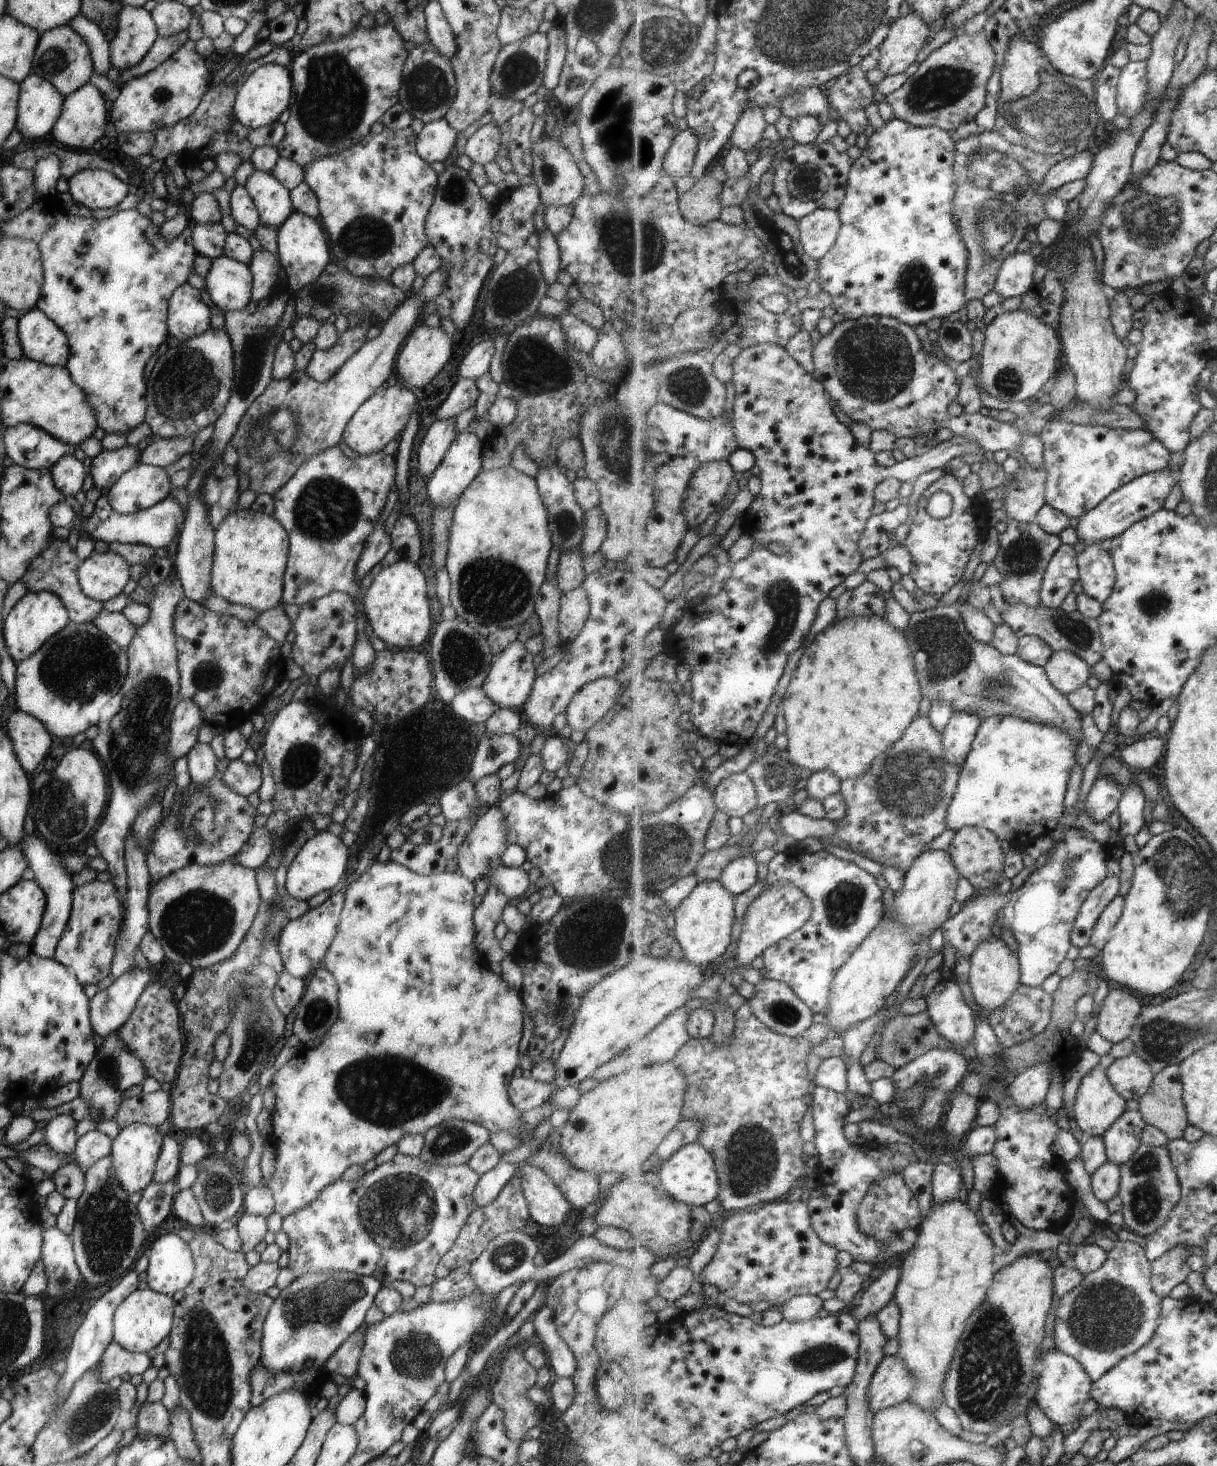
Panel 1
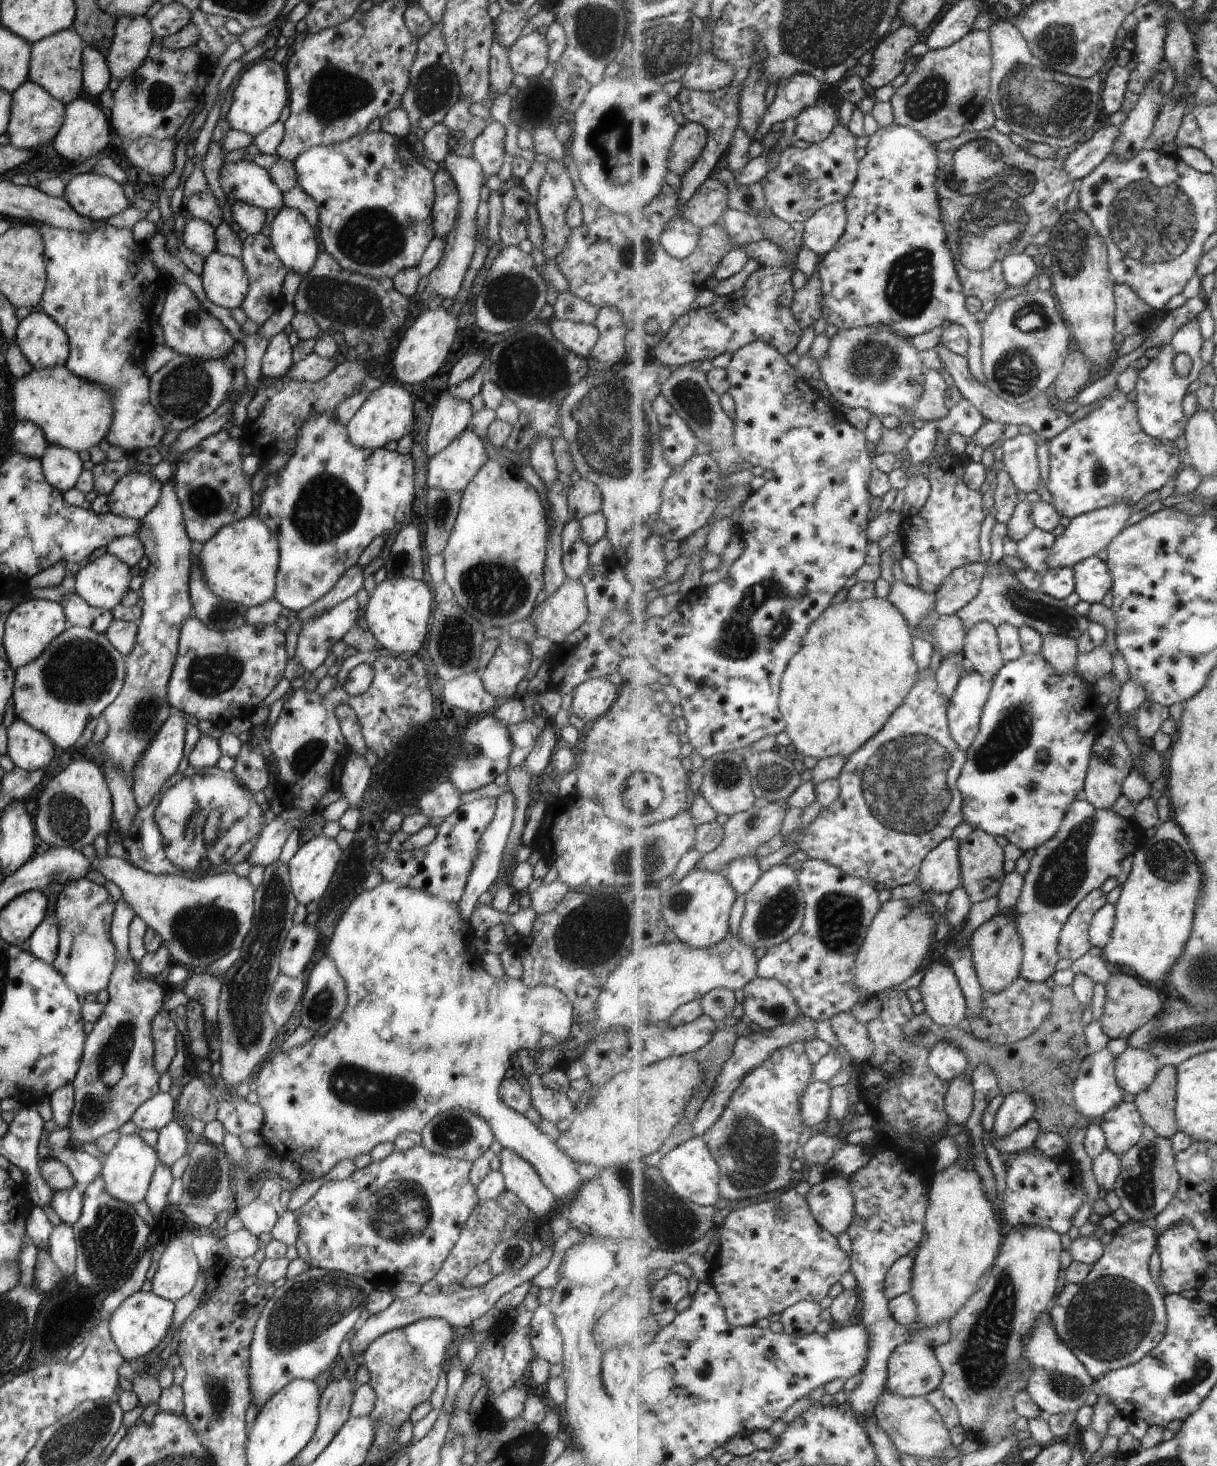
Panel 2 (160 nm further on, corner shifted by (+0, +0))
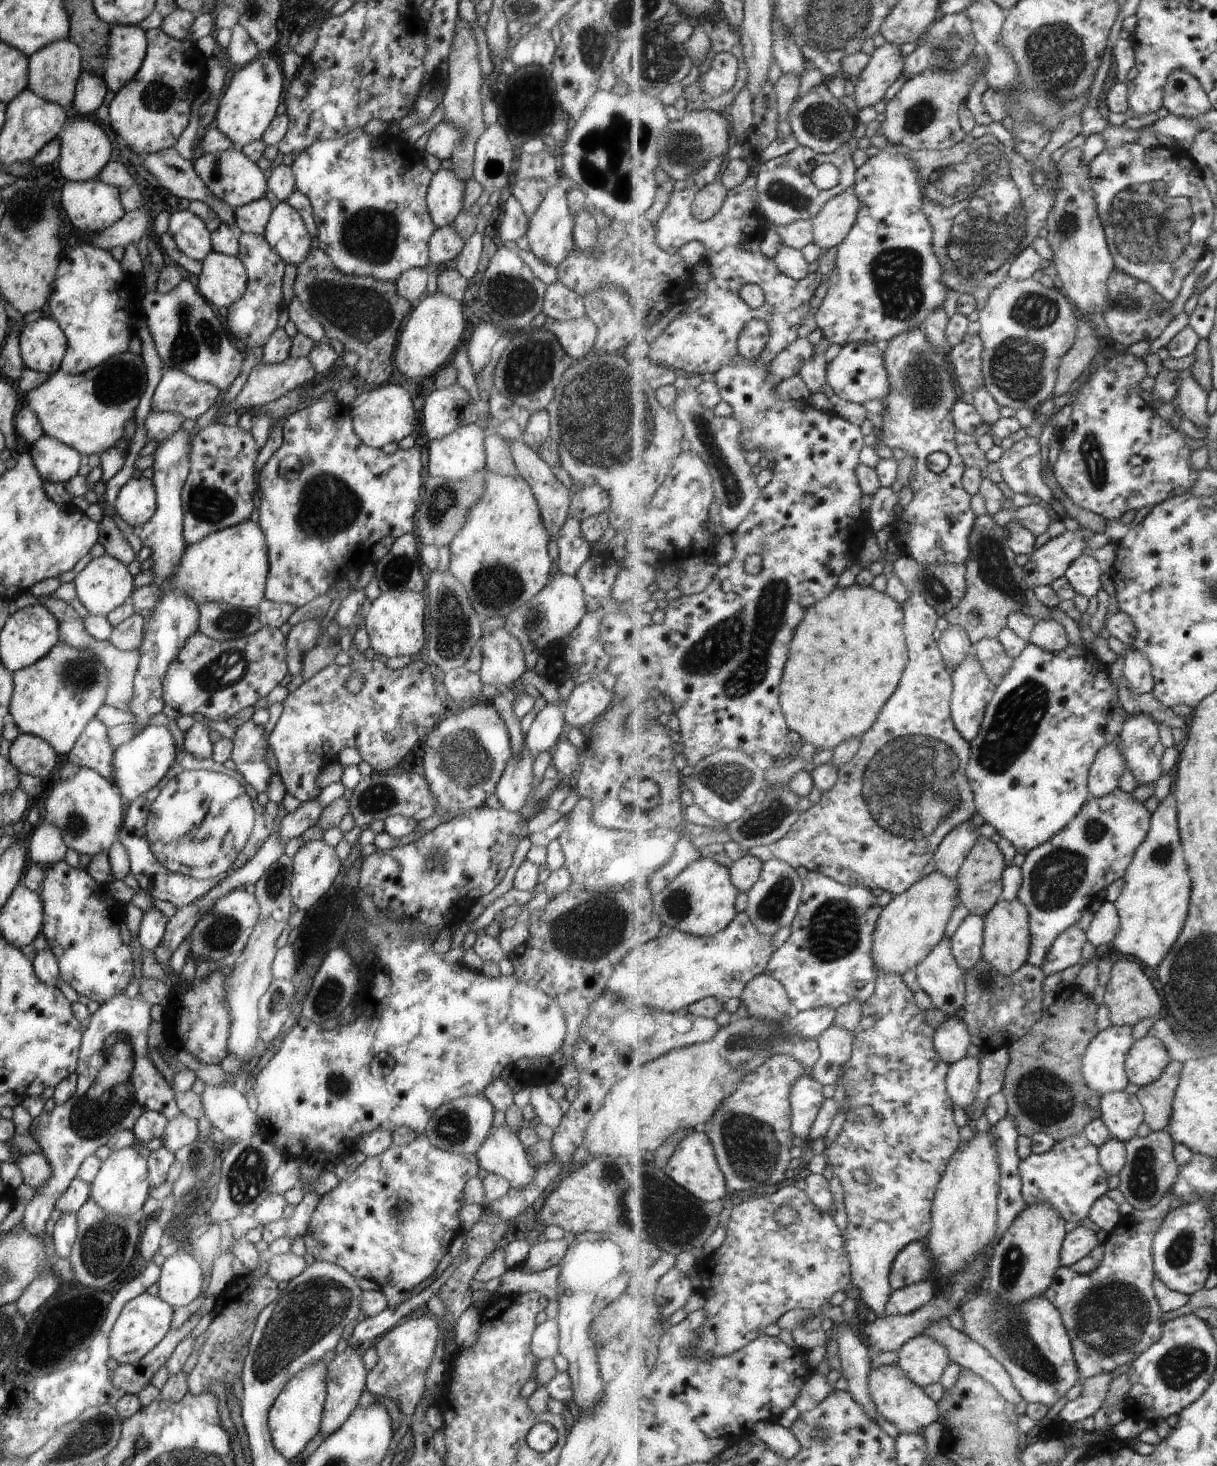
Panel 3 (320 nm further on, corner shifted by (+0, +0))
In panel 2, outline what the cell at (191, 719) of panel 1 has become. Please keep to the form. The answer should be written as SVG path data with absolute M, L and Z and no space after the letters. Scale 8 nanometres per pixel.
M175 710L170 711L167 718L160 724L159 730L155 736L151 737L147 748L139 755L139 758L132 766L129 774L130 787L134 794L134 801L139 809L149 804L153 794L161 788L161 784L171 776L175 770L179 760L183 756L183 735L185 734L185 724L191 722L188 716L181 714Z

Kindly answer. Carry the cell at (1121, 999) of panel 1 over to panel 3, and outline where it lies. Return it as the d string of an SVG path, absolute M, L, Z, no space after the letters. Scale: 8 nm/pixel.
M1117 958L1111 970L1111 977L1106 986L1103 1003L1109 1010L1111 1025L1139 1024L1145 1018L1159 1018L1159 1012L1163 1010L1163 1000L1157 994L1153 982L1145 974L1139 960L1125 960Z

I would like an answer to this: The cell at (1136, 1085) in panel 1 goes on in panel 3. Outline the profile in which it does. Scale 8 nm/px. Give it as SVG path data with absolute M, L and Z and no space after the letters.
M1145 1035L1135 1041L1134 1047L1126 1058L1126 1069L1130 1082L1147 1086L1159 1080L1163 1071L1174 1058L1159 1037Z

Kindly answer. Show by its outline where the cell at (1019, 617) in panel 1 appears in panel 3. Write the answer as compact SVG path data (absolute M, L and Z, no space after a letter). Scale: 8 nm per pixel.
M989 514L979 515L971 531L971 554L966 560L966 591L960 603L945 614L951 625L960 624L970 634L972 644L985 637L997 639L1008 627L1008 616L1020 612L1040 620L1051 620L1051 609L1039 601L1037 591L1027 588L1022 577L1022 567L1015 562L1015 553L1008 543L1009 534L995 523Z

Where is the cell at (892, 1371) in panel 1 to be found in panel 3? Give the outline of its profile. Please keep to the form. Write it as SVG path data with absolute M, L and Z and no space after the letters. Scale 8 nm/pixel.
M925 1333L906 1342L898 1352L897 1364L920 1387L939 1383L952 1360L947 1347Z

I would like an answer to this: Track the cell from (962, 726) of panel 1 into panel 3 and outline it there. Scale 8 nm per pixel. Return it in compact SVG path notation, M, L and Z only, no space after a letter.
M972 652L965 661L952 672L954 681L954 695L952 696L952 716L958 731L969 741L975 740L979 736L981 725L984 721L986 708L995 696L996 684L993 684L986 675L981 660Z

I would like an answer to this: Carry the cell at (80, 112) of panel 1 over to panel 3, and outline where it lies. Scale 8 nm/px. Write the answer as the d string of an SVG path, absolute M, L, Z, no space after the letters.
M81 117L68 119L69 127L59 136L59 160L58 170L67 181L92 181L97 179L102 168L110 160L111 144L103 130L96 124L93 117Z

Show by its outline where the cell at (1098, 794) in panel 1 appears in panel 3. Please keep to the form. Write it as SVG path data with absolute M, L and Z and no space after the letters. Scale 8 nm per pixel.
M1115 740L1103 747L1098 752L1094 766L1090 768L1089 788L1091 796L1095 798L1112 793L1120 786L1120 778L1127 767L1127 762L1118 744L1119 740Z

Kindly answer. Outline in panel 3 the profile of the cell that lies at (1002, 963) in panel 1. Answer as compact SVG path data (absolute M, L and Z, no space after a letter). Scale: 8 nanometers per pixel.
M1019 897L1012 901L1001 899L993 910L984 916L984 919L986 927L982 950L983 959L988 960L1000 973L1009 976L1019 970L1030 958L1032 933L1030 912Z

